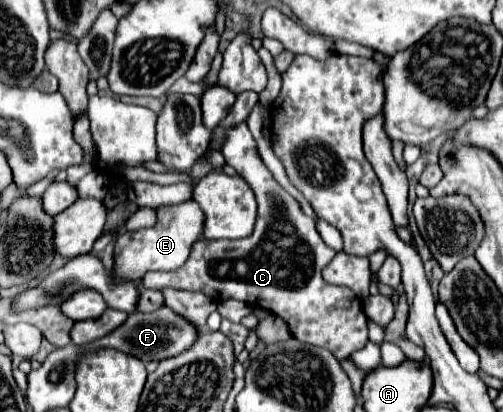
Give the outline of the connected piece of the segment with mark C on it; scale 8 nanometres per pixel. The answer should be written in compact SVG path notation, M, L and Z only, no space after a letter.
M239 124L225 134L221 152L227 164L233 166L255 192L259 210L253 234L241 240L201 238L191 246L191 254L181 268L145 274L141 284L155 290L171 286L177 290L203 292L215 302L235 298L265 308L283 318L291 336L299 342L327 348L337 360L349 358L367 344L367 318L363 314L363 302L353 290L327 284L321 278L321 270L333 260L335 250L321 240L315 222L301 212L297 200L285 192L267 170L247 124Z

